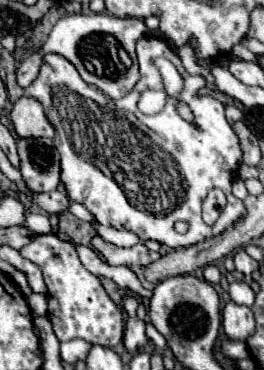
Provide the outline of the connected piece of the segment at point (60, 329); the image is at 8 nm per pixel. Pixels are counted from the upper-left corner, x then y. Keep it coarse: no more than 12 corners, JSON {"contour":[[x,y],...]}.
{"contour":[[32,236],[20,254],[42,270],[60,342],[114,348],[124,312],[74,244]]}

